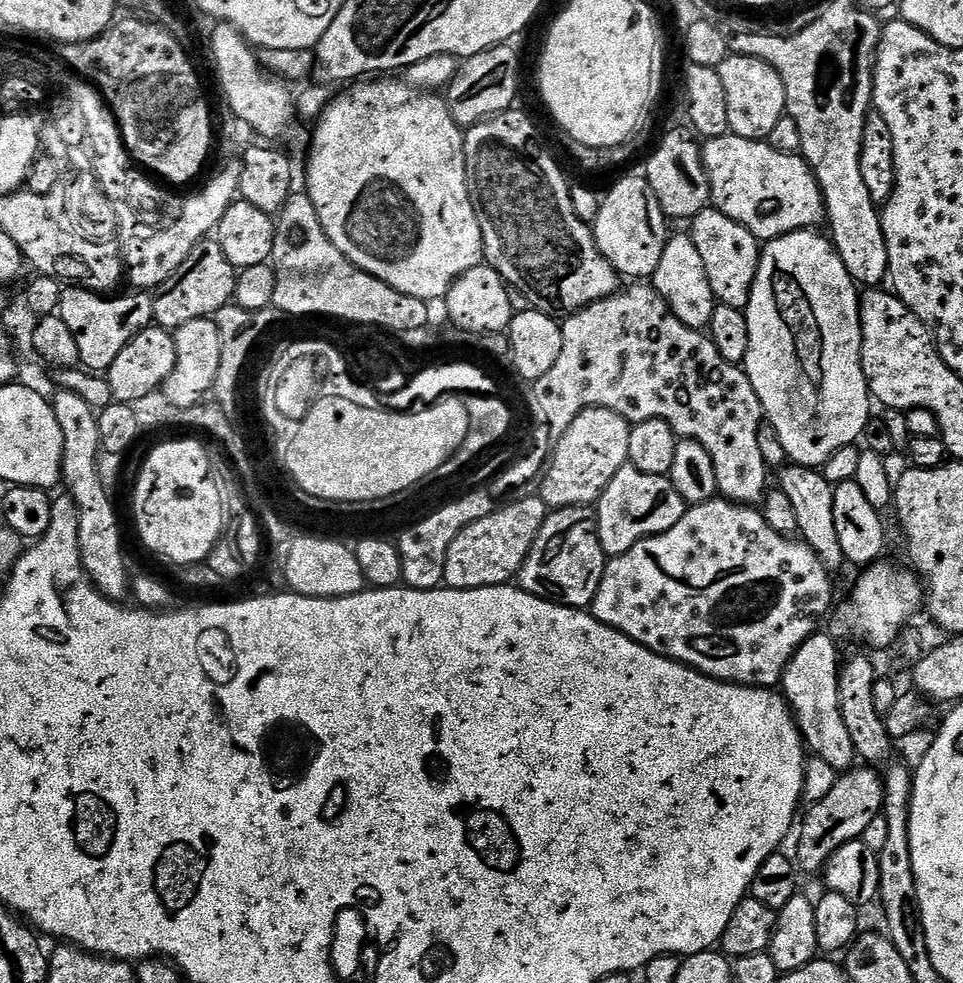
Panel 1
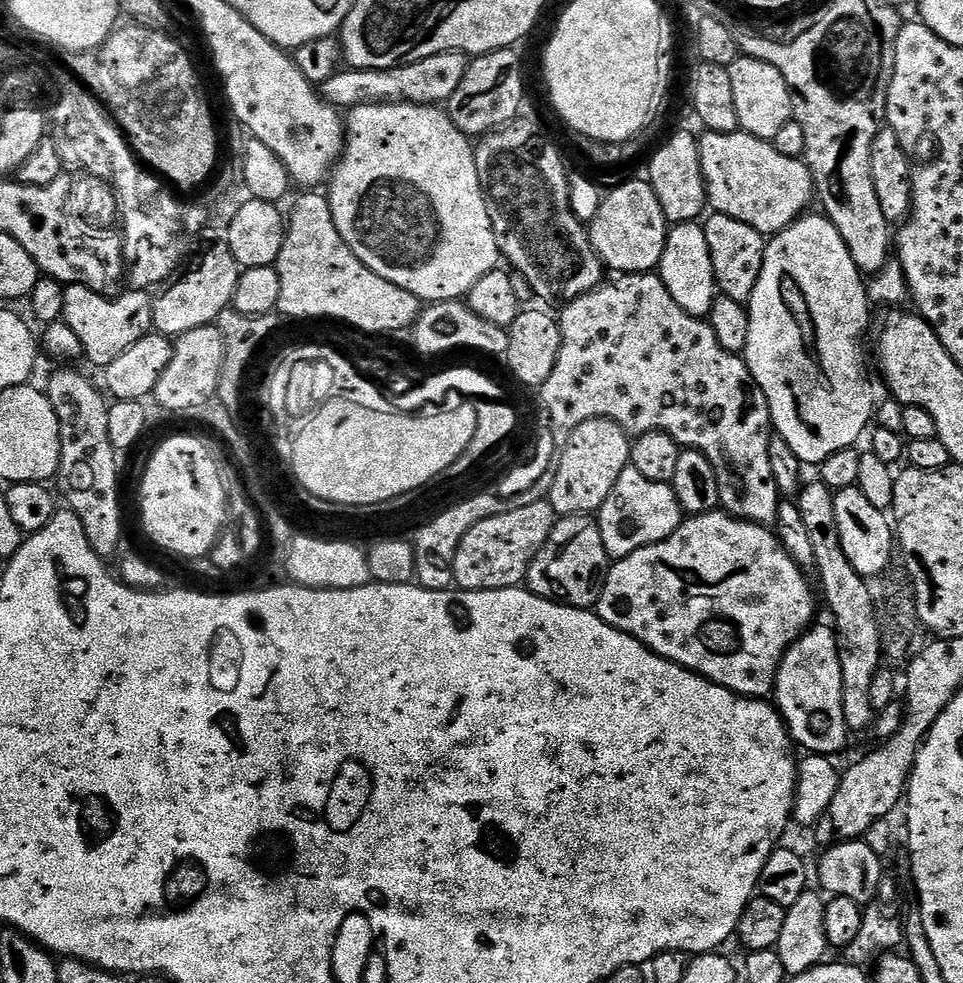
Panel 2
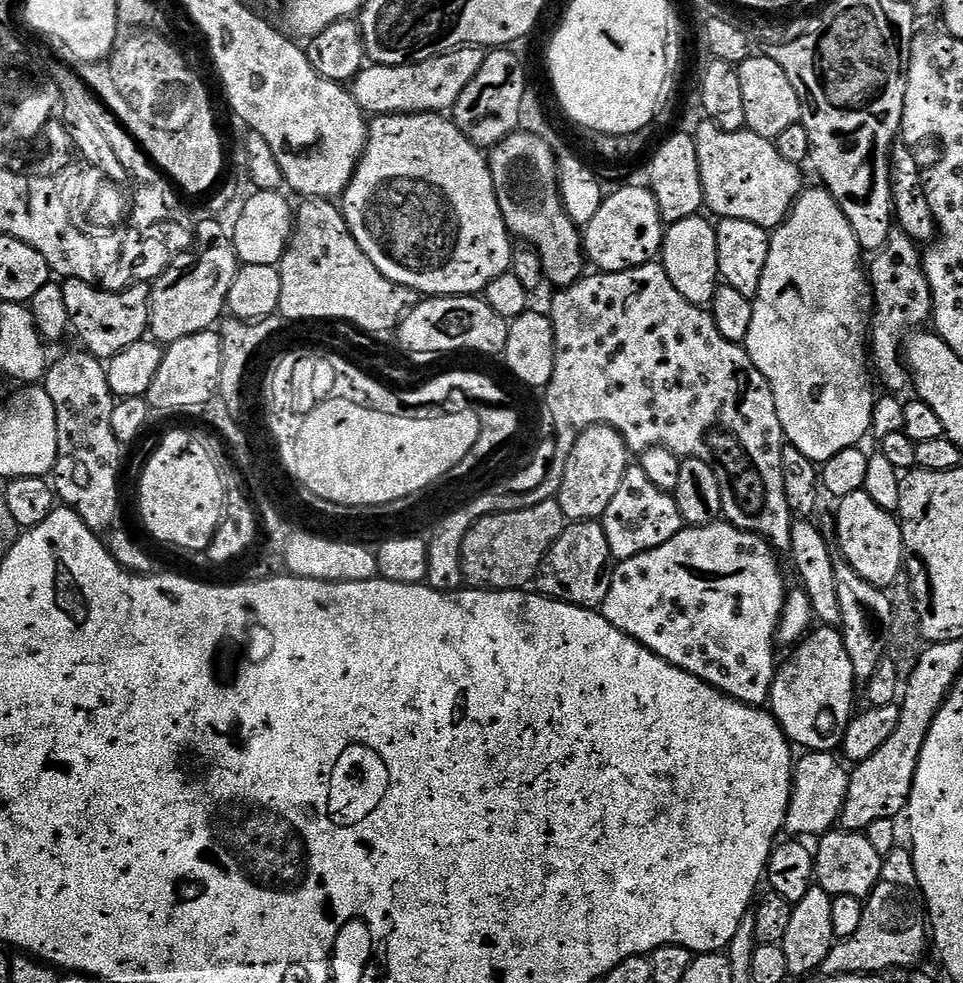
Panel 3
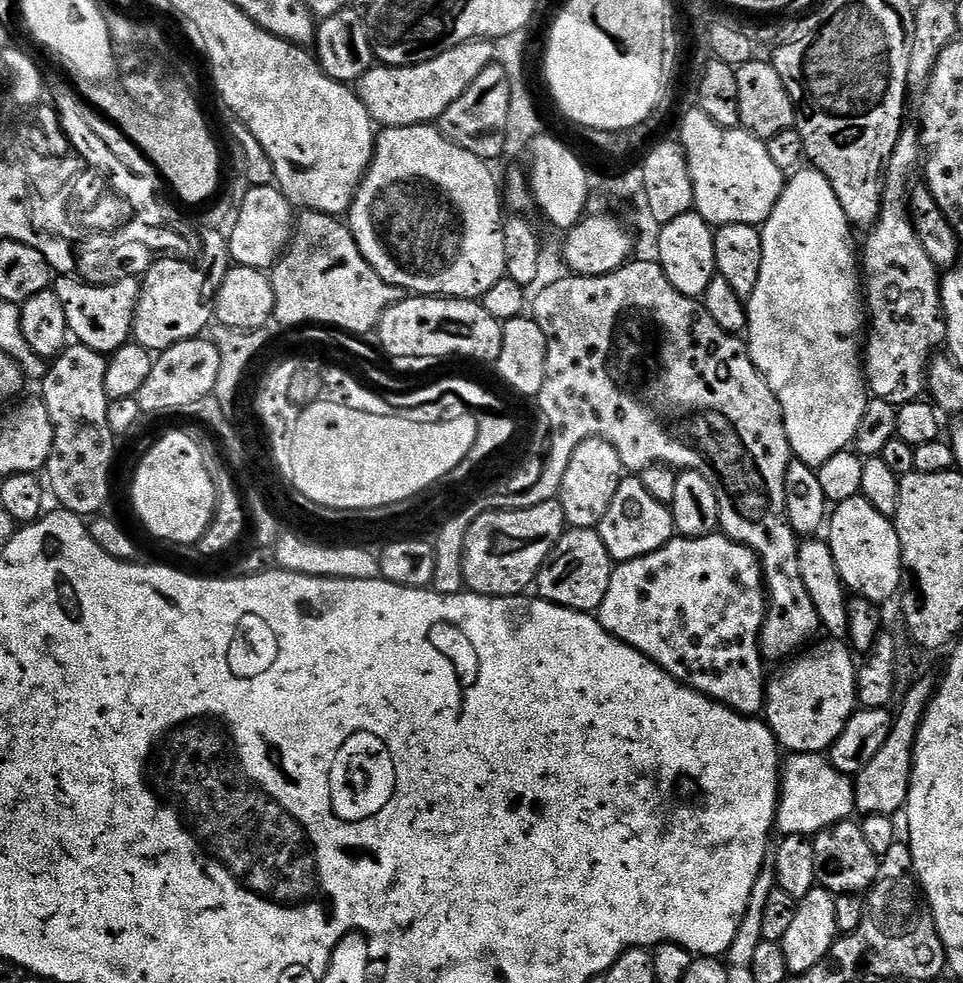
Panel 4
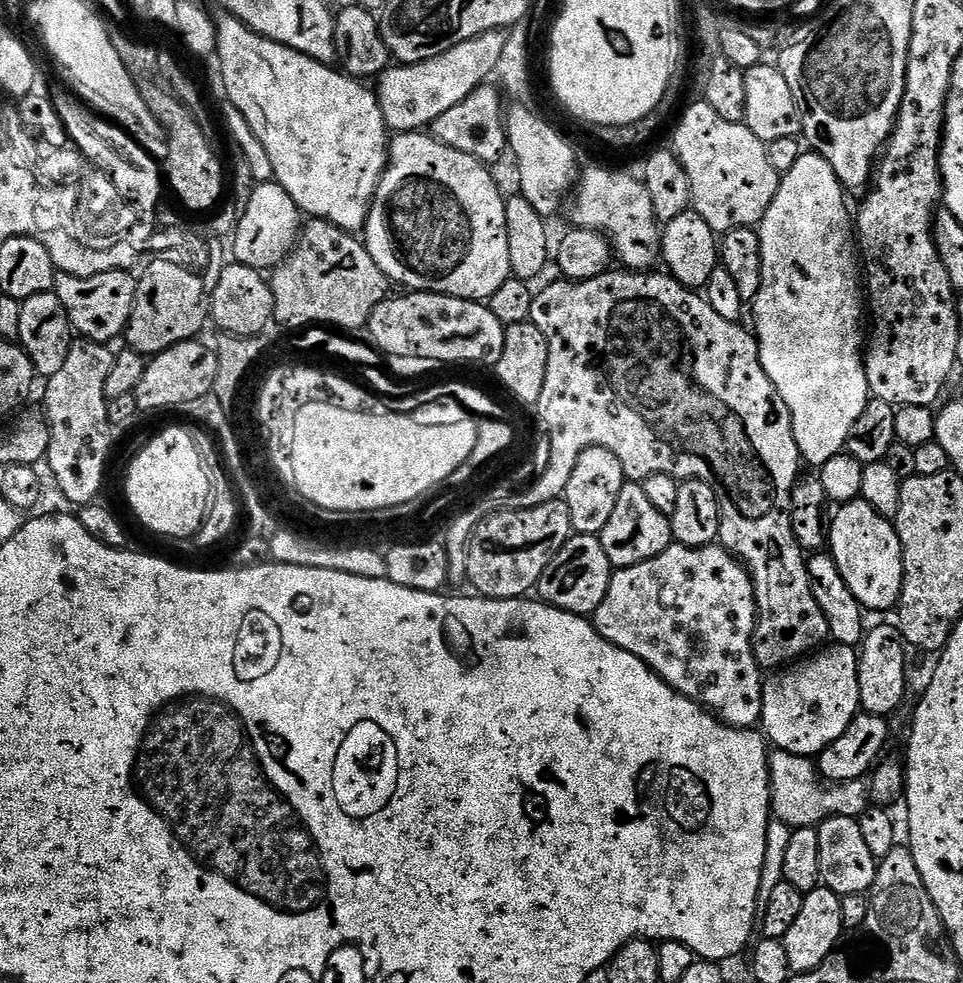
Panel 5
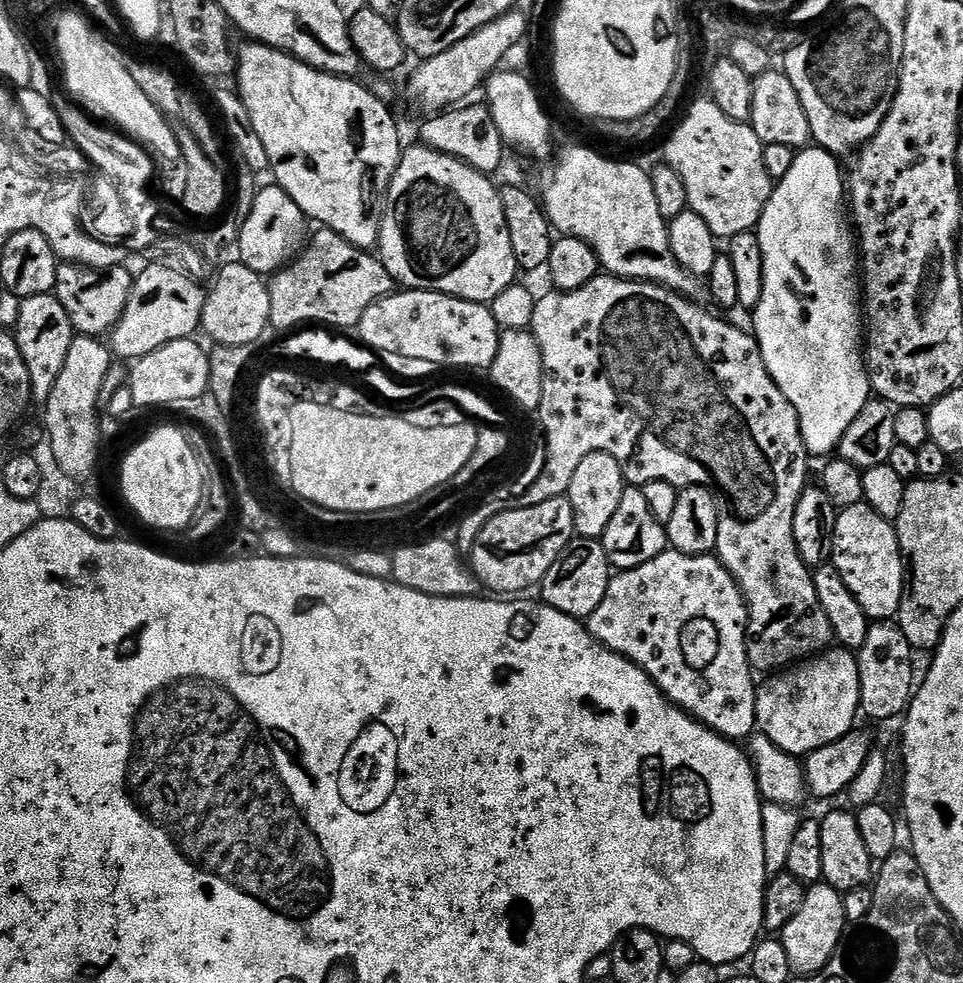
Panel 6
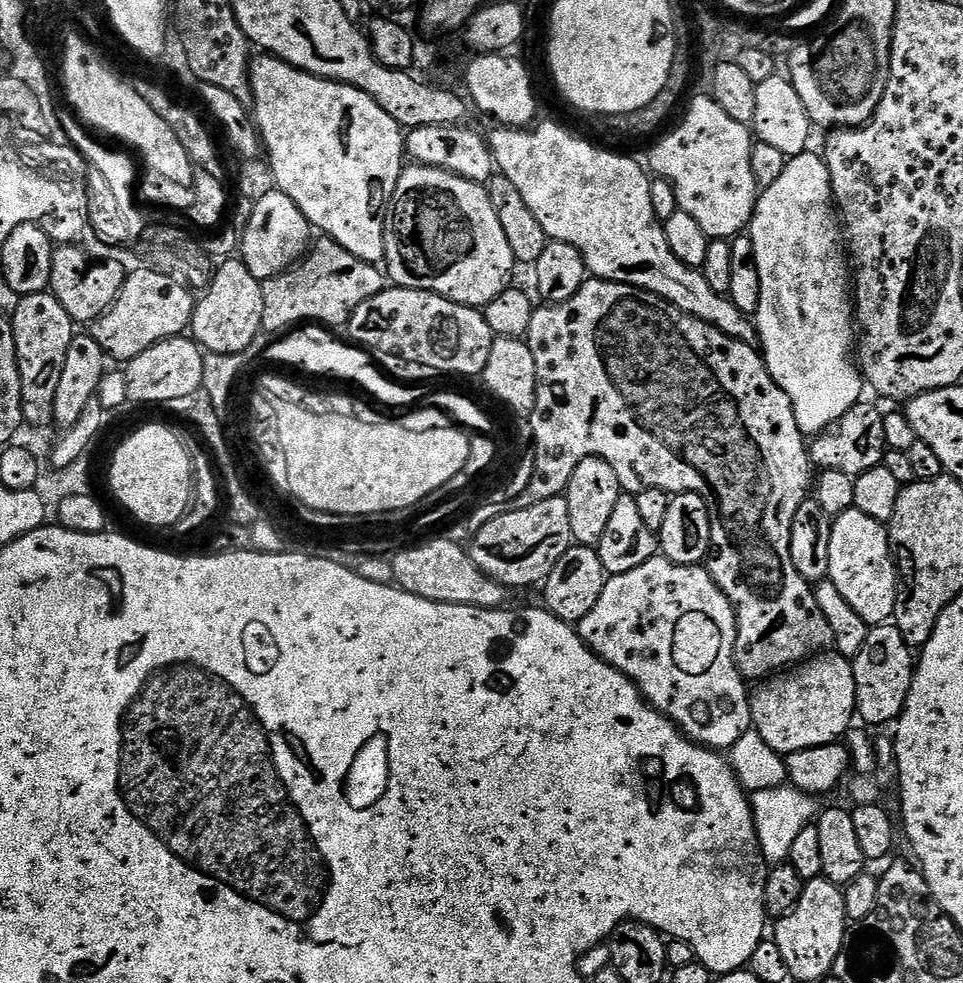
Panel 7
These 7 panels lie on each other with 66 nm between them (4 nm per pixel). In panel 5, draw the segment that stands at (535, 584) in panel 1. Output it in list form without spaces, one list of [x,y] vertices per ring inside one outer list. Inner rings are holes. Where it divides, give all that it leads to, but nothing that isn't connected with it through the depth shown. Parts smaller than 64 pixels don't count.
[[[574,534],[546,566],[538,585],[539,599],[576,616],[591,617],[598,606],[602,606],[602,598],[606,598],[610,590],[613,571],[610,558],[606,558],[606,550],[602,550],[599,536]]]

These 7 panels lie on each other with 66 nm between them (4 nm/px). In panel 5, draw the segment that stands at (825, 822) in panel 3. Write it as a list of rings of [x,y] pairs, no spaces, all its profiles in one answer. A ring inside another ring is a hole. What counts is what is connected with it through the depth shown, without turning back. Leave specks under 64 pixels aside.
[[[779,750],[768,758],[768,790],[775,819],[792,830],[816,828],[831,816],[859,818],[870,807],[870,788],[863,779],[843,780],[840,784],[825,782],[809,757]]]

